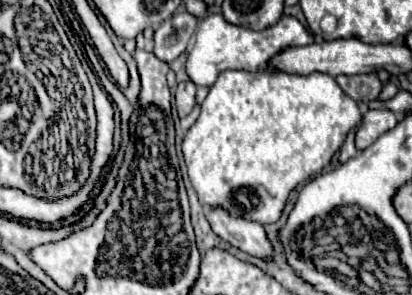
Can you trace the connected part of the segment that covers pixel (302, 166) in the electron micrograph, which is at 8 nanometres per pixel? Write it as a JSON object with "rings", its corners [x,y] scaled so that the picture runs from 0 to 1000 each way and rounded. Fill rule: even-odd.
{"rings":[[[544,237],[524,285],[510,298],[500,339],[485,359],[485,393],[451,447],[442,481],[442,522],[456,569],[456,603],[466,637],[481,658],[490,698],[534,698],[568,732],[607,732],[631,759],[670,753],[699,685],[704,651],[782,583],[806,529],[835,488],[845,447],[869,427],[879,386],[869,353],[835,319],[816,271],[796,251],[650,251],[650,244],[592,244],[592,237]],[[602,631],[617,637],[631,671],[626,712],[597,725],[583,698],[568,692],[563,651]]]}

